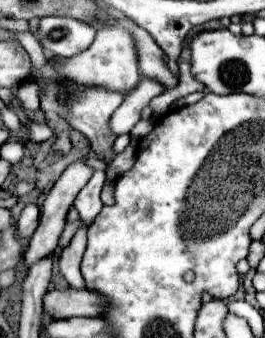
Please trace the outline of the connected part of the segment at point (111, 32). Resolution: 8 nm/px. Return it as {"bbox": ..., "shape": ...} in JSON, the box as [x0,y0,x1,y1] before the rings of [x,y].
{"bbox":[58,24,142,92],"shape":[[[102,24],[98,26],[92,46],[74,58],[62,60],[58,74],[74,84],[104,84],[104,88],[128,92],[130,88],[136,88],[138,82],[142,80],[134,36],[122,26],[112,28],[108,24]]]}

